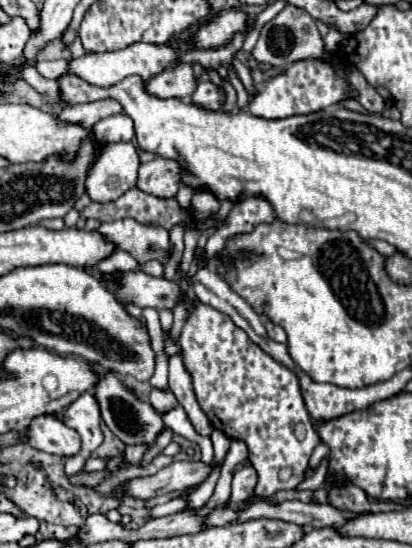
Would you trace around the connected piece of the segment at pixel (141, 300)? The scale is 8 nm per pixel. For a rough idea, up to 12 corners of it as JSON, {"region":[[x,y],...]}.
{"region":[[123,272],[117,296],[141,308],[175,310],[177,280]]}

